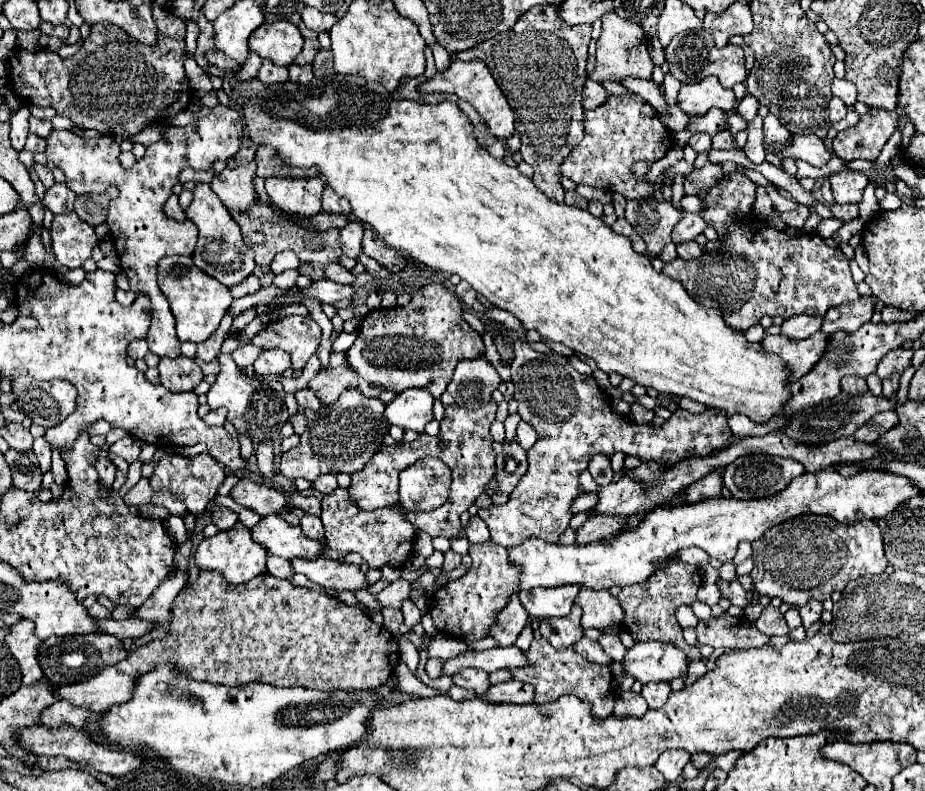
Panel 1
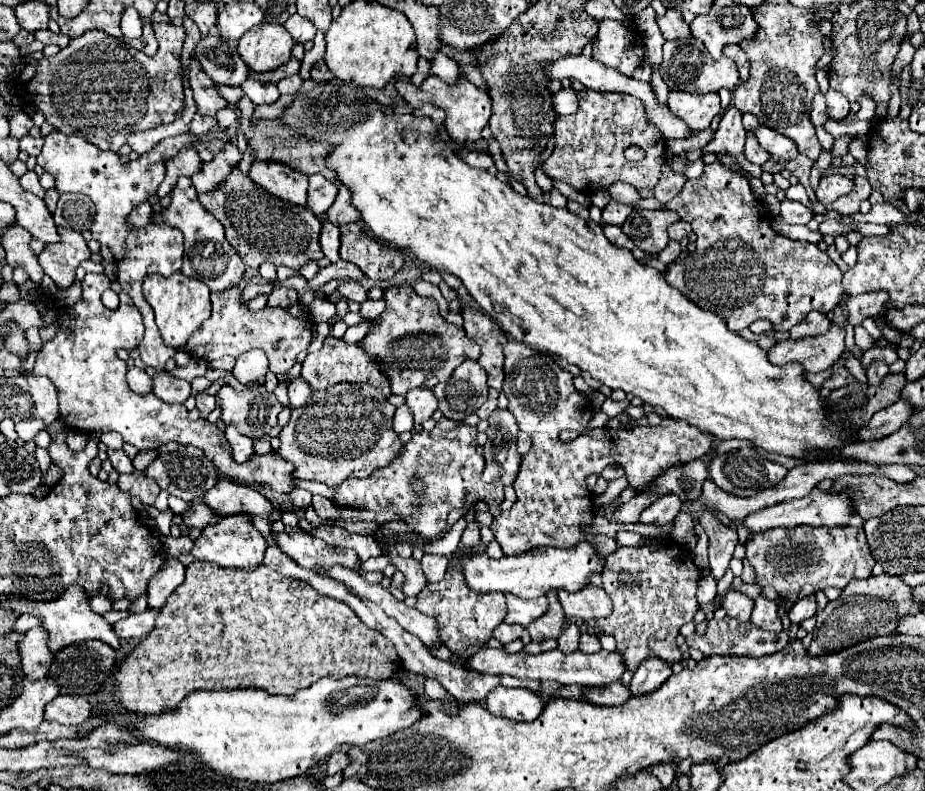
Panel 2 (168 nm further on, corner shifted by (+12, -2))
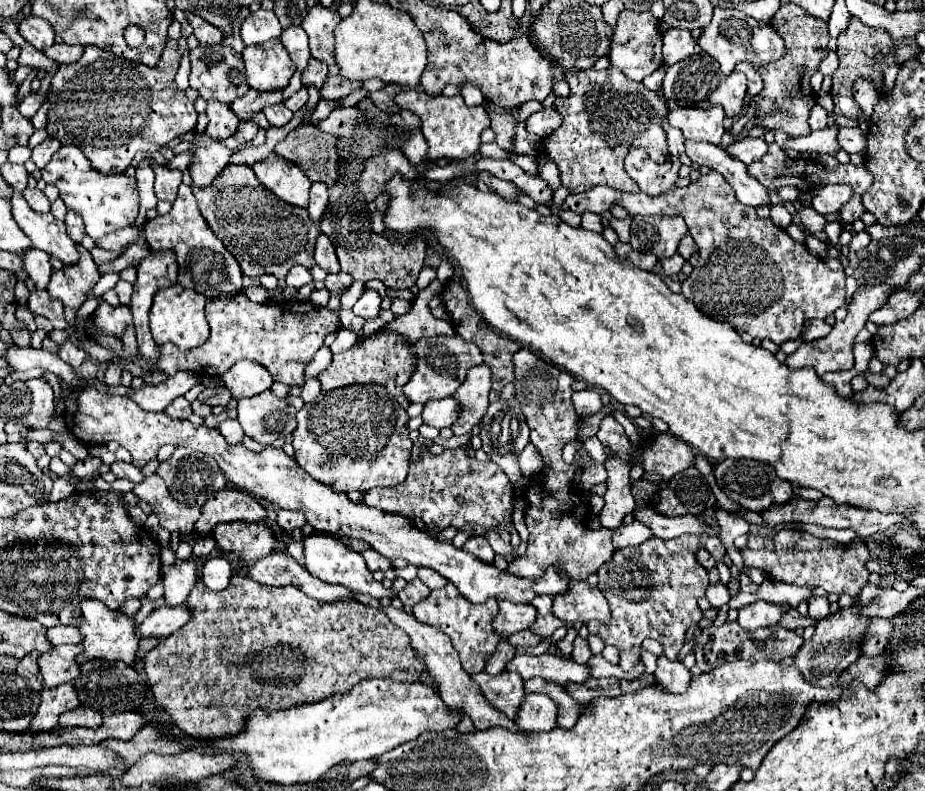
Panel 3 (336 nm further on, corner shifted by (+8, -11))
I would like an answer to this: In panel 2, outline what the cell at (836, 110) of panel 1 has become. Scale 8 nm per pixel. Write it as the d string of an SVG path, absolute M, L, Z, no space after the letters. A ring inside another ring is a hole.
M816 94L816 96L814 96L810 120L812 120L814 126L824 126L826 120L828 120L828 108L826 108L826 100L824 100L822 94Z

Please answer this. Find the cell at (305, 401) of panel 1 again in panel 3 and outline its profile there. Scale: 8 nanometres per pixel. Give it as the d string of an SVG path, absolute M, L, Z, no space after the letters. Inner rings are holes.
M308 379L302 387L302 399L304 403L310 403L316 399L316 395L320 393L320 381L318 379Z

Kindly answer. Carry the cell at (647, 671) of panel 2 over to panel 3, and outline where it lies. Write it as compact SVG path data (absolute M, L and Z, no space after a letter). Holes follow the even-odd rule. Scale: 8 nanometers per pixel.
M664 655L658 657L658 667L654 675L658 679L658 689L670 691L670 693L686 691L692 679L692 673L680 661L670 661Z

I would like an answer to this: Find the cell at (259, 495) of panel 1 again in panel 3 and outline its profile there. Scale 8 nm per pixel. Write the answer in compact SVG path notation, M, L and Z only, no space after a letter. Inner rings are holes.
M222 489L210 495L200 511L200 519L194 523L194 533L198 535L210 535L212 529L224 521L260 521L266 517L264 507L238 489Z

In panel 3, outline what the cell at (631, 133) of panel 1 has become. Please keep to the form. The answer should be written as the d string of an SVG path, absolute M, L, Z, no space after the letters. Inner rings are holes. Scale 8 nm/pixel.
M616 67L602 71L568 69L566 81L570 85L570 97L556 97L554 101L554 109L562 115L562 125L540 141L538 151L558 165L562 185L572 193L582 193L596 185L608 185L626 193L640 191L624 171L624 157L630 147L642 147L656 163L668 159L666 133L662 129L662 119L670 111L668 101L642 83L628 79ZM590 77L612 79L612 85L608 81L604 89Z

